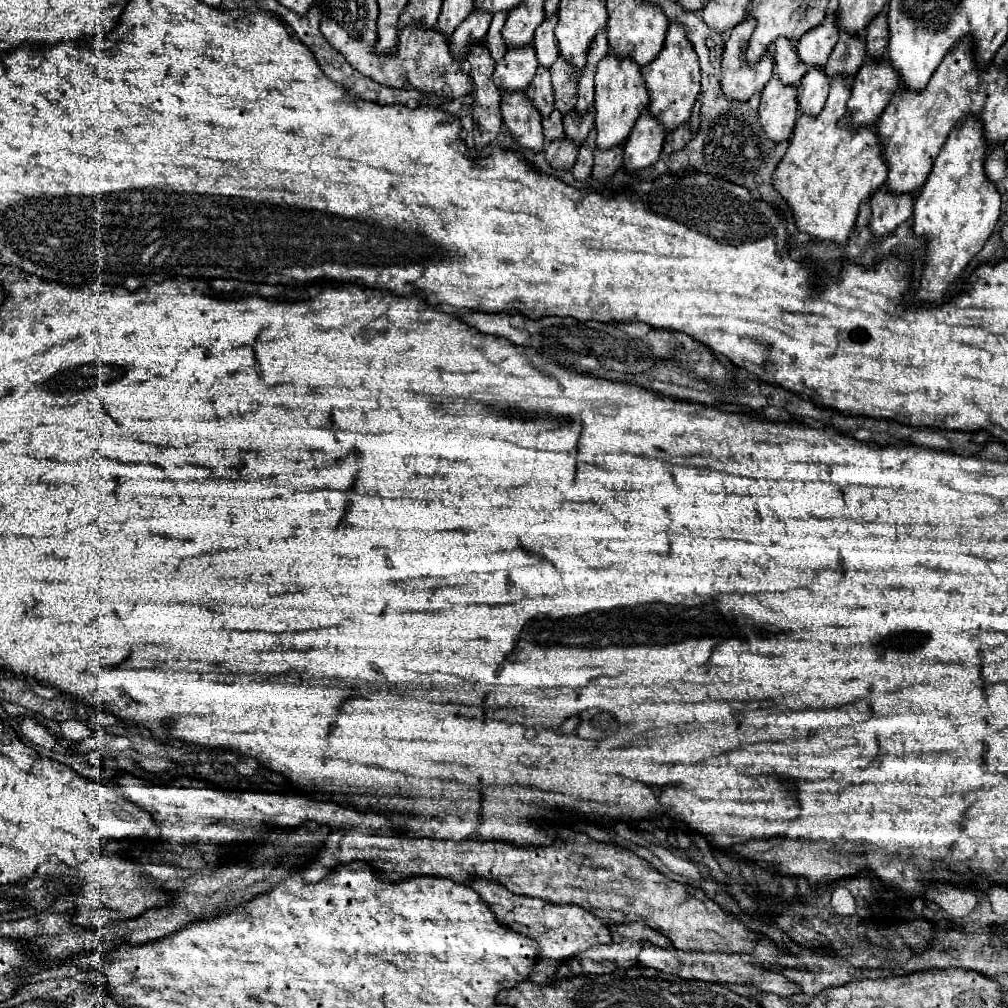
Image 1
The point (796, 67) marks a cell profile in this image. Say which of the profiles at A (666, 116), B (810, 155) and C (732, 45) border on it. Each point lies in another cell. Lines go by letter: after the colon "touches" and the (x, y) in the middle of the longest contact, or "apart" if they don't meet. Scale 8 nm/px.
A: apart
B: apart
C: touches (773, 59)

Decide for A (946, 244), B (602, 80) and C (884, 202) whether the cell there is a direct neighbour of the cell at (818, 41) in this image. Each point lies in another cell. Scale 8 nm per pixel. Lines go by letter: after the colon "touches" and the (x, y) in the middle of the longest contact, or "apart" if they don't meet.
A: apart
B: apart
C: apart

